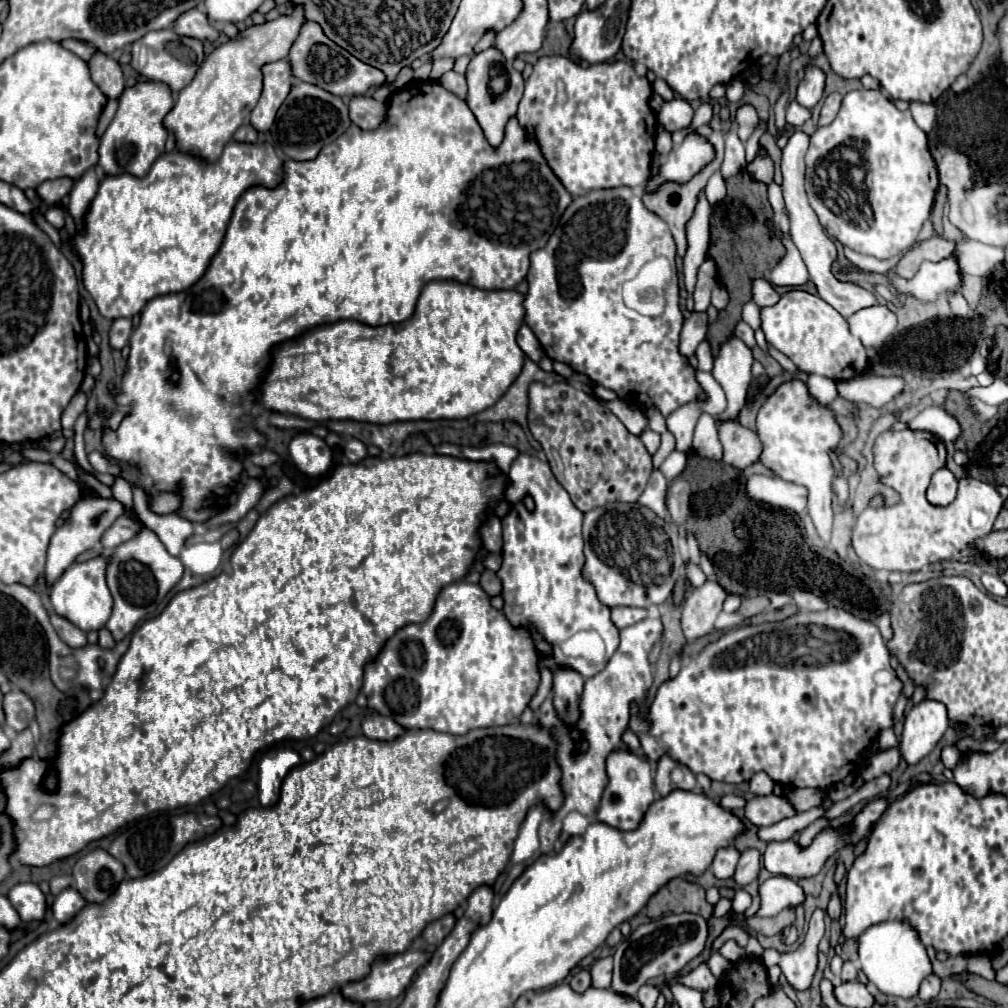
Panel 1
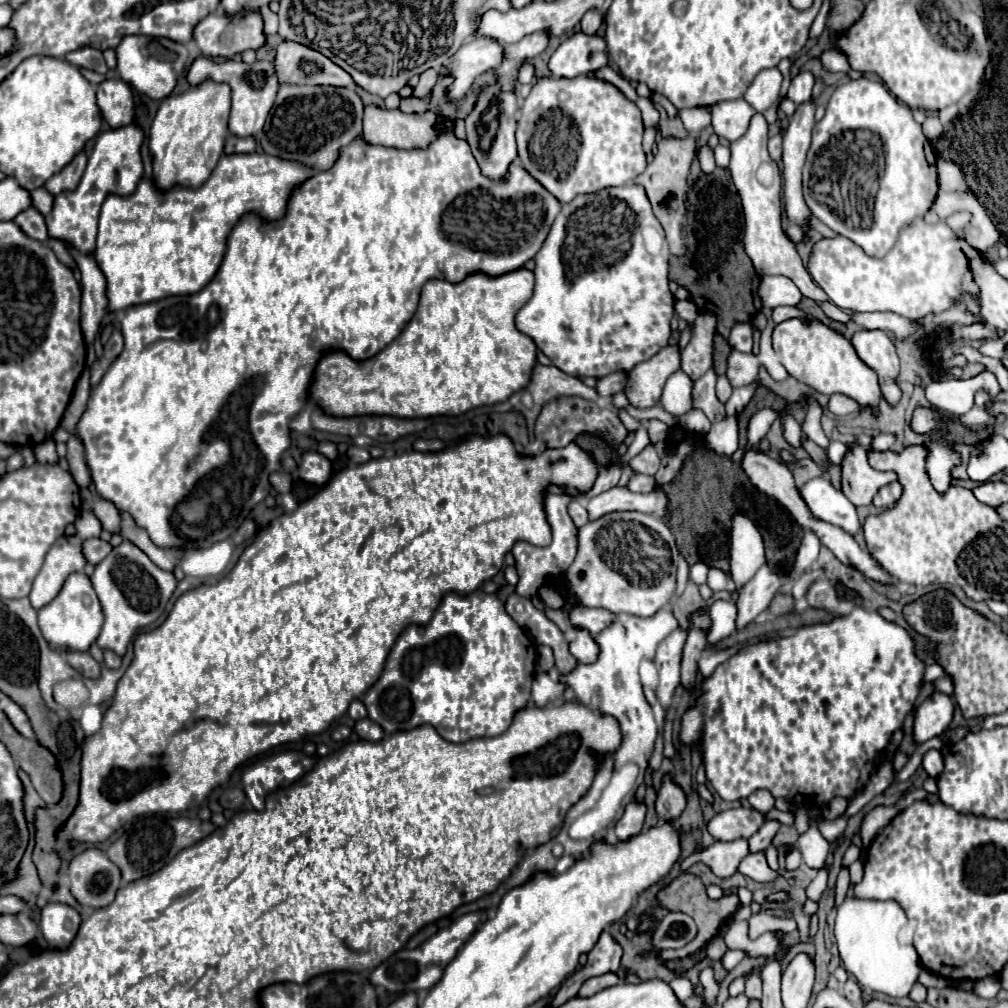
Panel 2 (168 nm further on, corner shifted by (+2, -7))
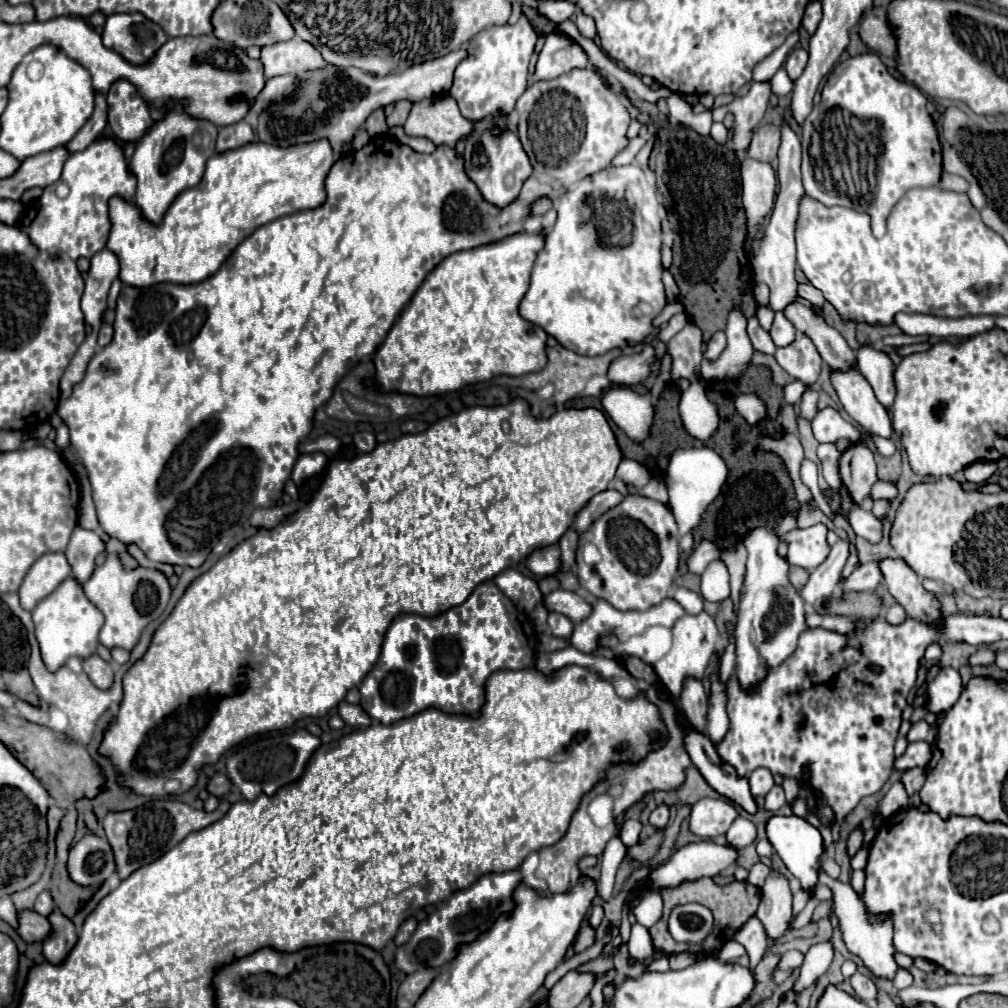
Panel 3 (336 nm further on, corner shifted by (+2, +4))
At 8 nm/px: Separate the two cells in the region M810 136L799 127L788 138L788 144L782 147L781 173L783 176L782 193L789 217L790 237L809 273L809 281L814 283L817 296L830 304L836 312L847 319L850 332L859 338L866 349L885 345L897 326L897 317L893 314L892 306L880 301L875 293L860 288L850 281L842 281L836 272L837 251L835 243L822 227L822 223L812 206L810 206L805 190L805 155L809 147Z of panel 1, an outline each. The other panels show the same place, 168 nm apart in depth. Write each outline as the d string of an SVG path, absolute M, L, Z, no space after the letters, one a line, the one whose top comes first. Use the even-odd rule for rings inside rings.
M799 127L788 138L788 144L782 147L781 173L783 176L782 193L786 205L787 216L789 217L790 237L798 251L802 255L802 260L806 264L809 273L809 281L814 283L817 296L824 302L830 304L836 312L839 312L844 319L848 319L855 312L863 308L871 308L882 302L875 293L860 288L850 281L842 281L836 272L837 251L835 243L822 227L822 223L812 206L810 206L807 192L805 190L805 155L809 147L810 136Z
M883 302L855 312L847 321L850 332L859 338L866 349L885 345L897 326L892 306Z

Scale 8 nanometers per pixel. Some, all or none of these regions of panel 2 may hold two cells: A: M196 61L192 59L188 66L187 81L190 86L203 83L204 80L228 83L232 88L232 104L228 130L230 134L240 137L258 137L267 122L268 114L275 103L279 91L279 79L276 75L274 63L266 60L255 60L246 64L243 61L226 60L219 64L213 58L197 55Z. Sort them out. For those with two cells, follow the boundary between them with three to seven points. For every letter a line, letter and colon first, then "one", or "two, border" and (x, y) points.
A: one

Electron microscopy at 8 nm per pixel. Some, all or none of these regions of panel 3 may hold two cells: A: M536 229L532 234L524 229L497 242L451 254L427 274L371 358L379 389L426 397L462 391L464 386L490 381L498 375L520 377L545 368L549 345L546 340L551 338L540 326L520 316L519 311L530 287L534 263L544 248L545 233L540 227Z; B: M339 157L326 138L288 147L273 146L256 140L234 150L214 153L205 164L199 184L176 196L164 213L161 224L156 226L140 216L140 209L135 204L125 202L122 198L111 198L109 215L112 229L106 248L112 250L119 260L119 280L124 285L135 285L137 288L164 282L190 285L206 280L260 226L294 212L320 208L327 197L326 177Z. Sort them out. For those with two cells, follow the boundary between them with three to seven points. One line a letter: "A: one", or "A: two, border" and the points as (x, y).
A: one
B: one

